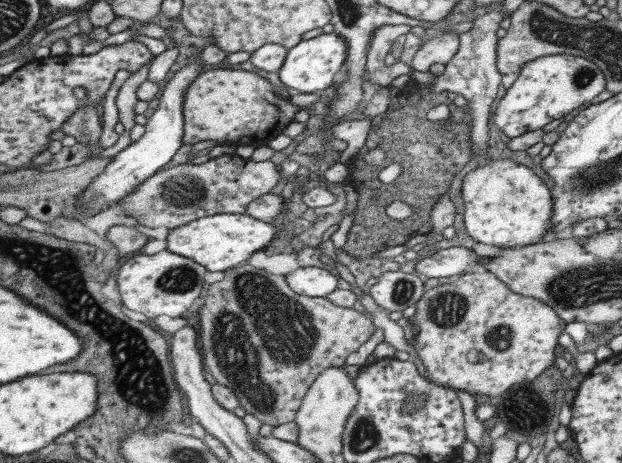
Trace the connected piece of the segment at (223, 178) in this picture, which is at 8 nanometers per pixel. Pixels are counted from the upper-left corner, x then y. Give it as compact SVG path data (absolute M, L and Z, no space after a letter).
M235 154L220 155L201 164L186 161L157 171L132 188L118 203L125 218L133 219L148 229L163 226L169 231L215 213L243 214L254 198L269 193L277 186L280 177L277 166L269 159L254 162Z

